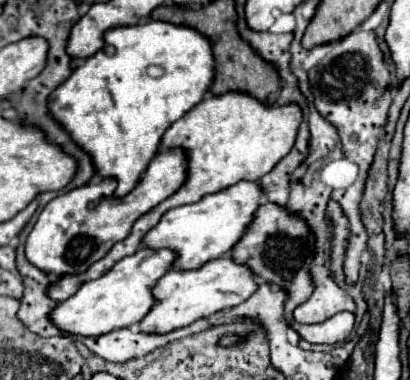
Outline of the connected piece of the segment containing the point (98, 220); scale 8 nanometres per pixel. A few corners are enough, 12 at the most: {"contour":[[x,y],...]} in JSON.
{"contour":[[181,149],[155,155],[115,199],[95,179],[41,211],[31,265],[81,275],[187,179]]}

